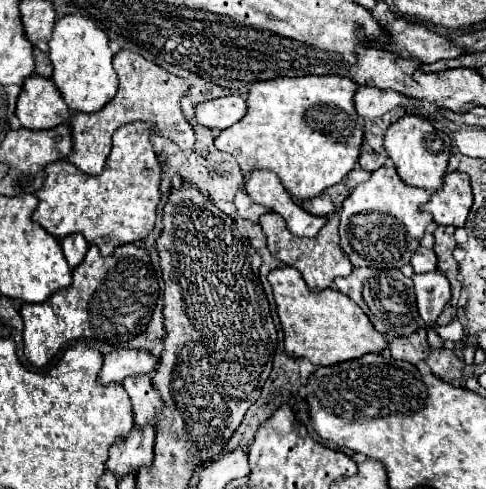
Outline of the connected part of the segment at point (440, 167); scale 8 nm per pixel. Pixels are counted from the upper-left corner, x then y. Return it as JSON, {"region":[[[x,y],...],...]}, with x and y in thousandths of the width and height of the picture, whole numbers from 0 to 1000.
{"region":[[[852,233],[831,237],[798,262],[790,278],[790,303],[811,331],[819,360],[840,380],[860,380],[881,393],[897,393],[901,384],[909,384],[909,364],[918,356],[922,323],[930,315],[930,286],[918,270],[897,266],[881,245],[868,245]]]}

